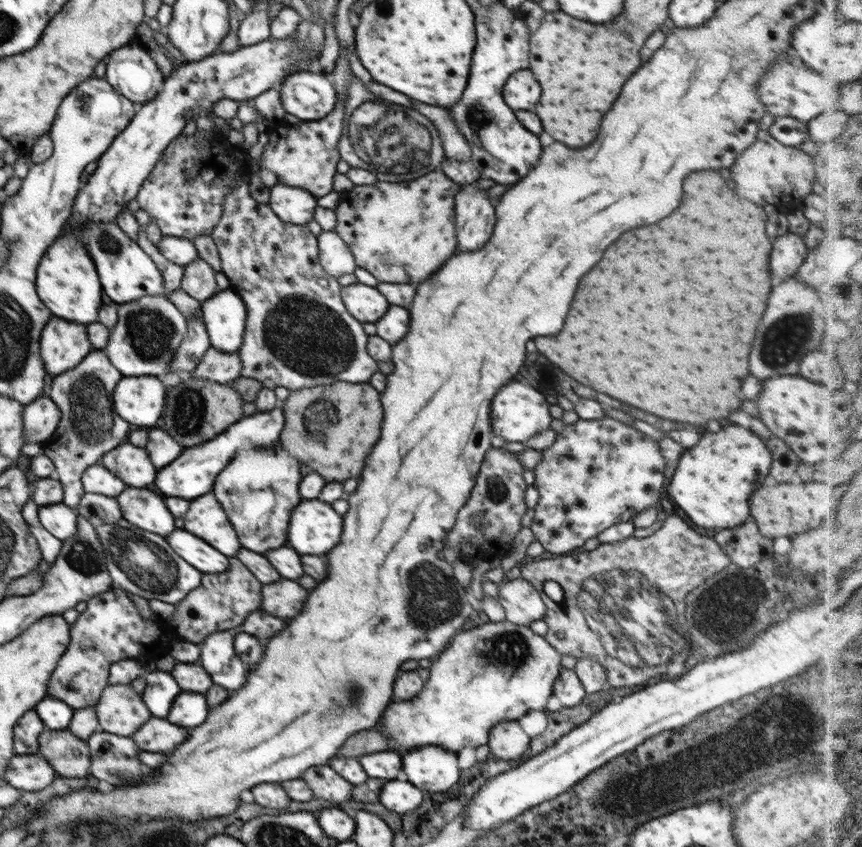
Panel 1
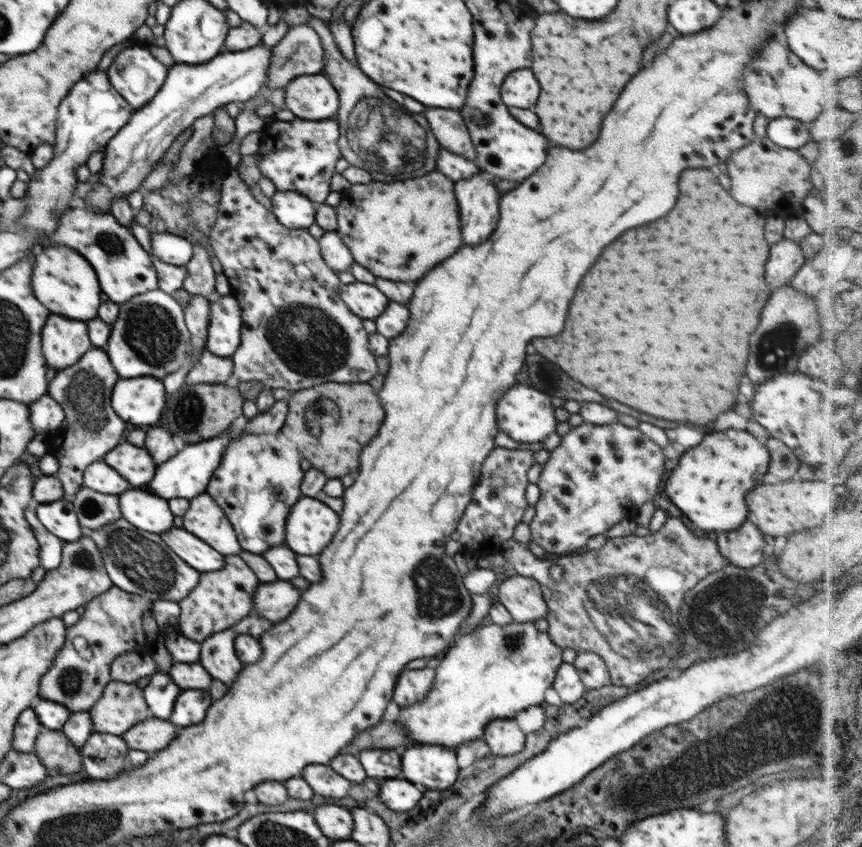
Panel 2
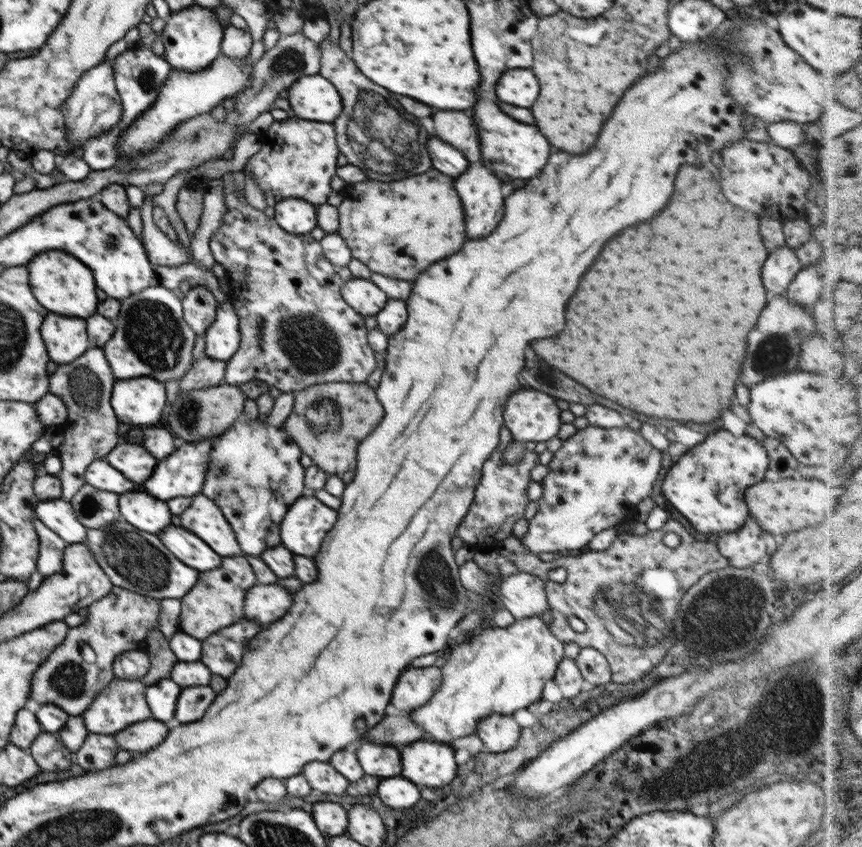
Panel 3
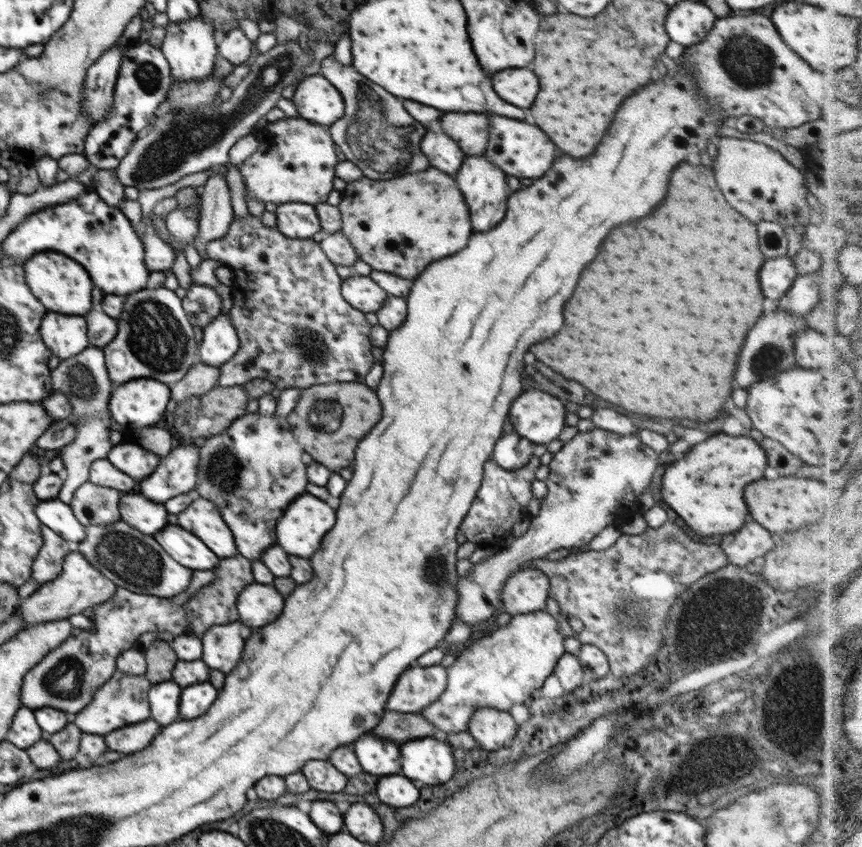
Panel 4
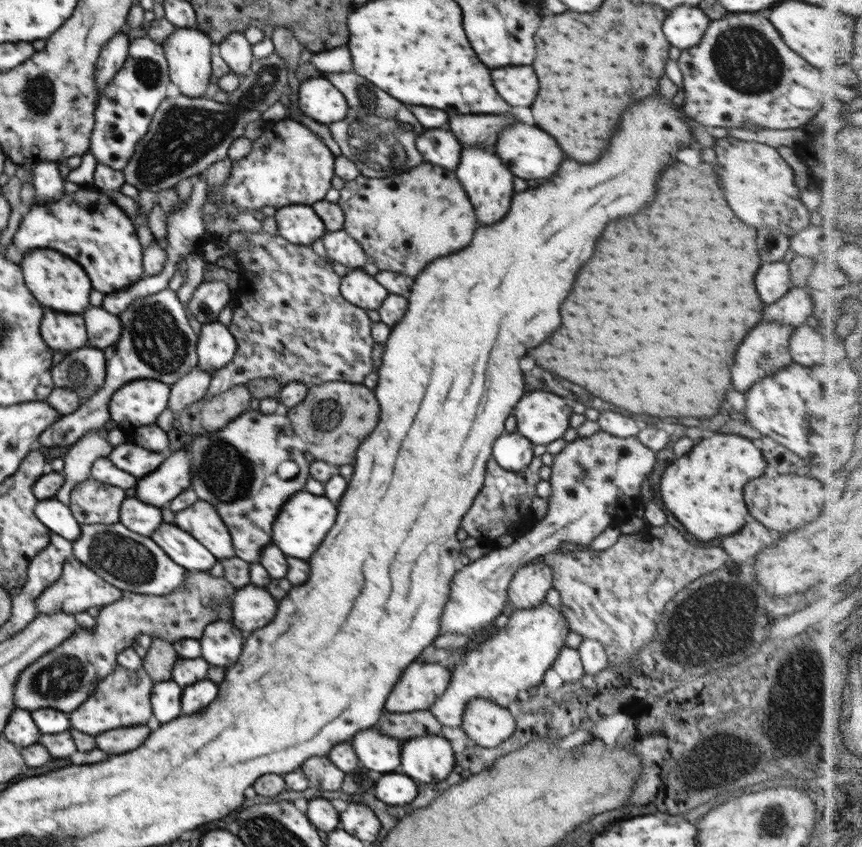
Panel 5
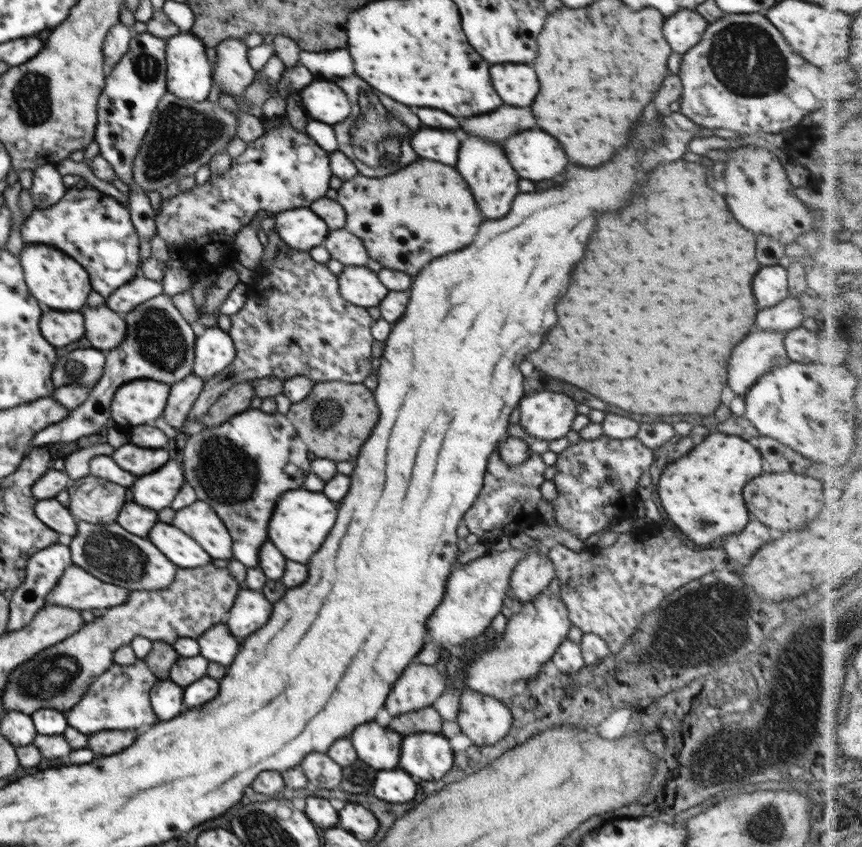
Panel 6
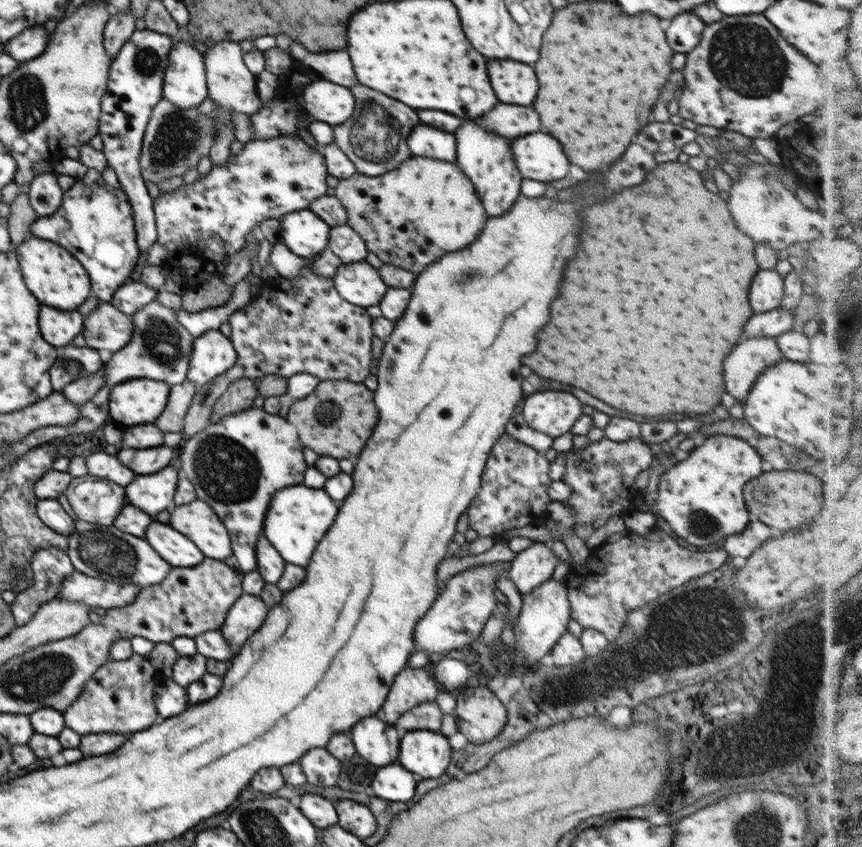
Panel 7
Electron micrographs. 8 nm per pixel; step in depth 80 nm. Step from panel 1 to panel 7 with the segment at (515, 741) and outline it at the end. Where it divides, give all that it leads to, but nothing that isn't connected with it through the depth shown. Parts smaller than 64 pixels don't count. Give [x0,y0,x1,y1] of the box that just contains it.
[452,687,508,744]

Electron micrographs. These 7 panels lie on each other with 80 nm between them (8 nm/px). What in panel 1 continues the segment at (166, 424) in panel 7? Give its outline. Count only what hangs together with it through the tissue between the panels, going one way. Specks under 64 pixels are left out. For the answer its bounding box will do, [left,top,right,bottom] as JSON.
[189,347,243,385]

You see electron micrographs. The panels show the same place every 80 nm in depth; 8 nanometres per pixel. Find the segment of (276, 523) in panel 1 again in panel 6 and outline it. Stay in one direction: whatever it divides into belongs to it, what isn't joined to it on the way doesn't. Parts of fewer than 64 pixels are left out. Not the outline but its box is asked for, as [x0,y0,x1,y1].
[184,409,310,568]

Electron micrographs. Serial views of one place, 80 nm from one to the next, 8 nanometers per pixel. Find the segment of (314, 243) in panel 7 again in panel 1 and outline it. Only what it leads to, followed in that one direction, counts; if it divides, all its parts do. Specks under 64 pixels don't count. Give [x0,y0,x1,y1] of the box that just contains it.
[267,181,317,225]

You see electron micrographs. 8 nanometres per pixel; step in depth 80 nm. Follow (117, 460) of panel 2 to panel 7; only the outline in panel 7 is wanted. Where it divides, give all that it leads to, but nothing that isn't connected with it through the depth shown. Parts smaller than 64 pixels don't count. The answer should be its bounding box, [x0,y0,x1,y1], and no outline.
[118,446,175,474]

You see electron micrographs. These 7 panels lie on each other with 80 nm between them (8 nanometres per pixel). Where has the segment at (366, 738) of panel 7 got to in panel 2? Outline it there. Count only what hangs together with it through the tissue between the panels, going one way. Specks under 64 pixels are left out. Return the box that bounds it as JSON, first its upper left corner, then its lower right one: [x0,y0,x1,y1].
[358,749,402,778]

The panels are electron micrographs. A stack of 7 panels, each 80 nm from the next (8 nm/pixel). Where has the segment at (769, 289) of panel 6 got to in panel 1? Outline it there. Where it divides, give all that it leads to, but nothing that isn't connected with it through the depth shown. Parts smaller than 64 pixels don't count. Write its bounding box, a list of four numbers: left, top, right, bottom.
[770,233,808,280]

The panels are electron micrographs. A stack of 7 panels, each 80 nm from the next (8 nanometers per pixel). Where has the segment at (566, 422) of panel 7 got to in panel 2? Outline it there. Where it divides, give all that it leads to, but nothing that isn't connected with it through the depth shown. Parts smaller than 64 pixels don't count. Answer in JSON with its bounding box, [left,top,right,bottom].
[496,384,557,443]

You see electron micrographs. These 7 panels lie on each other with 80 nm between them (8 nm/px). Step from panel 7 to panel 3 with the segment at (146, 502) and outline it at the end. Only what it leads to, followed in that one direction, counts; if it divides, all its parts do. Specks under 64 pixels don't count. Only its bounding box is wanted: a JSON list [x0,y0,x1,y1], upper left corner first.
[144,438,214,500]

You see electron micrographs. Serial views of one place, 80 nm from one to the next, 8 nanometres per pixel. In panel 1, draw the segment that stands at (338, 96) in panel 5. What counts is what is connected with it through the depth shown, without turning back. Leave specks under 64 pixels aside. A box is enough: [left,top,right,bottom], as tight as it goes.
[278,70,337,121]

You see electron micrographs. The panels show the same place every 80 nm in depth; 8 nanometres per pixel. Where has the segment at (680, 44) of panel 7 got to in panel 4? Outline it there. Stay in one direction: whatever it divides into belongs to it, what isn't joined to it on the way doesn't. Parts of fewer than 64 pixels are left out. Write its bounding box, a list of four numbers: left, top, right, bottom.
[665,1,716,47]

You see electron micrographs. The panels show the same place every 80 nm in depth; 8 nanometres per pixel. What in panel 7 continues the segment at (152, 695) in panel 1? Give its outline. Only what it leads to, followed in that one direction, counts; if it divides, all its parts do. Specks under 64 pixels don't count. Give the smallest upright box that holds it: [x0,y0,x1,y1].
[154,678,190,720]

